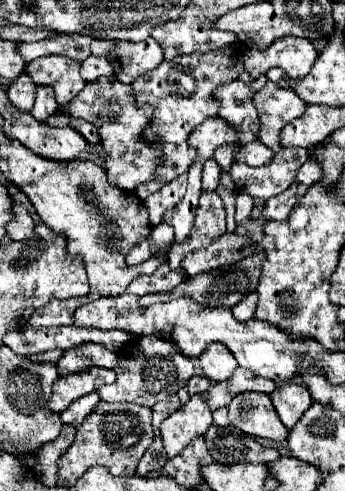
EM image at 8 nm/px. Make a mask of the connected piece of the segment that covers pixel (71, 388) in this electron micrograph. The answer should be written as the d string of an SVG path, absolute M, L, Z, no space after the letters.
M89 369L85 373L75 373L71 377L59 377L51 389L49 409L53 413L65 411L75 399L97 391L105 383L115 383L115 371L111 369Z

